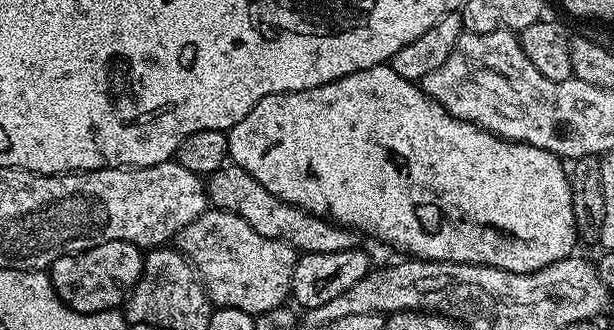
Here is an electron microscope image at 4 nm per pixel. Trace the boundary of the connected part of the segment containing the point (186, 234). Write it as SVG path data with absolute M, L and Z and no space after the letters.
M222 210L205 211L193 222L189 222L189 226L182 228L173 244L191 261L208 300L215 308L245 310L254 314L288 303L293 282L293 266L297 259L295 249L290 248L286 242L277 242L265 238L265 234L257 234L257 230L253 230L253 226L245 222L245 218L237 218L237 214Z

